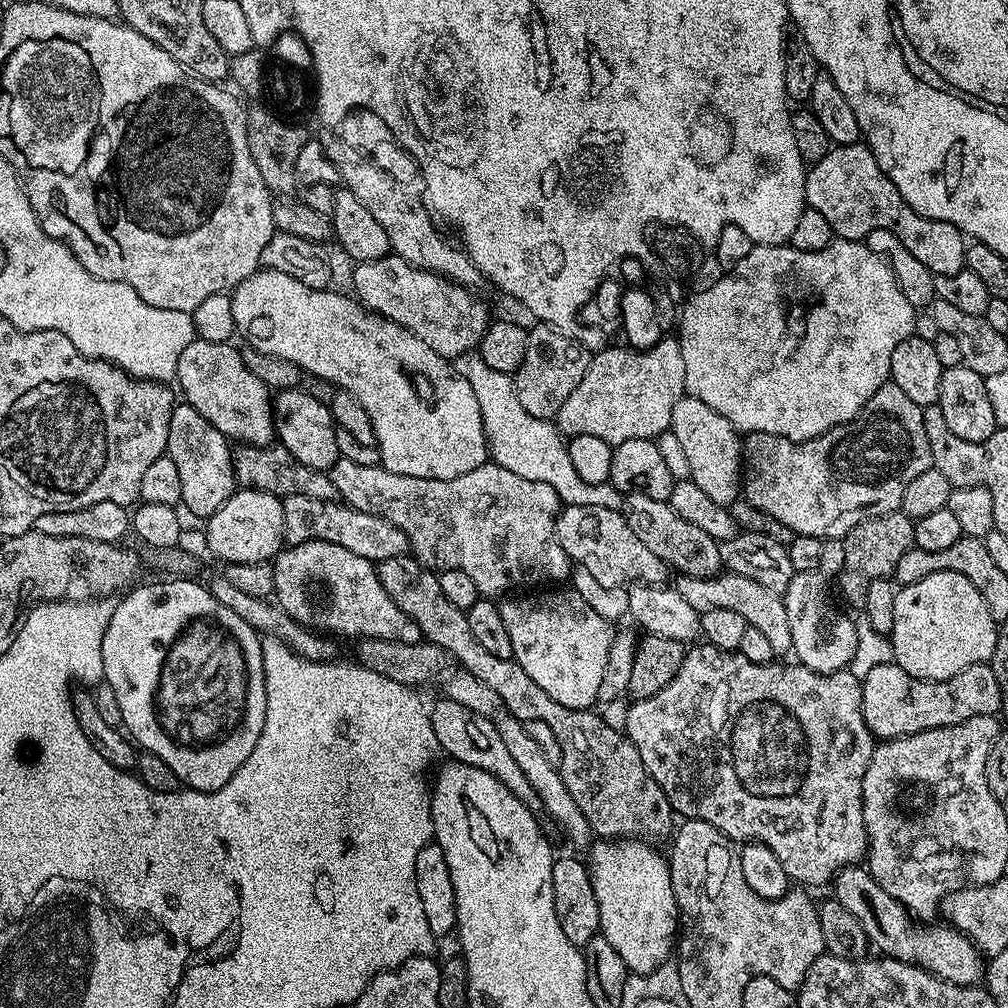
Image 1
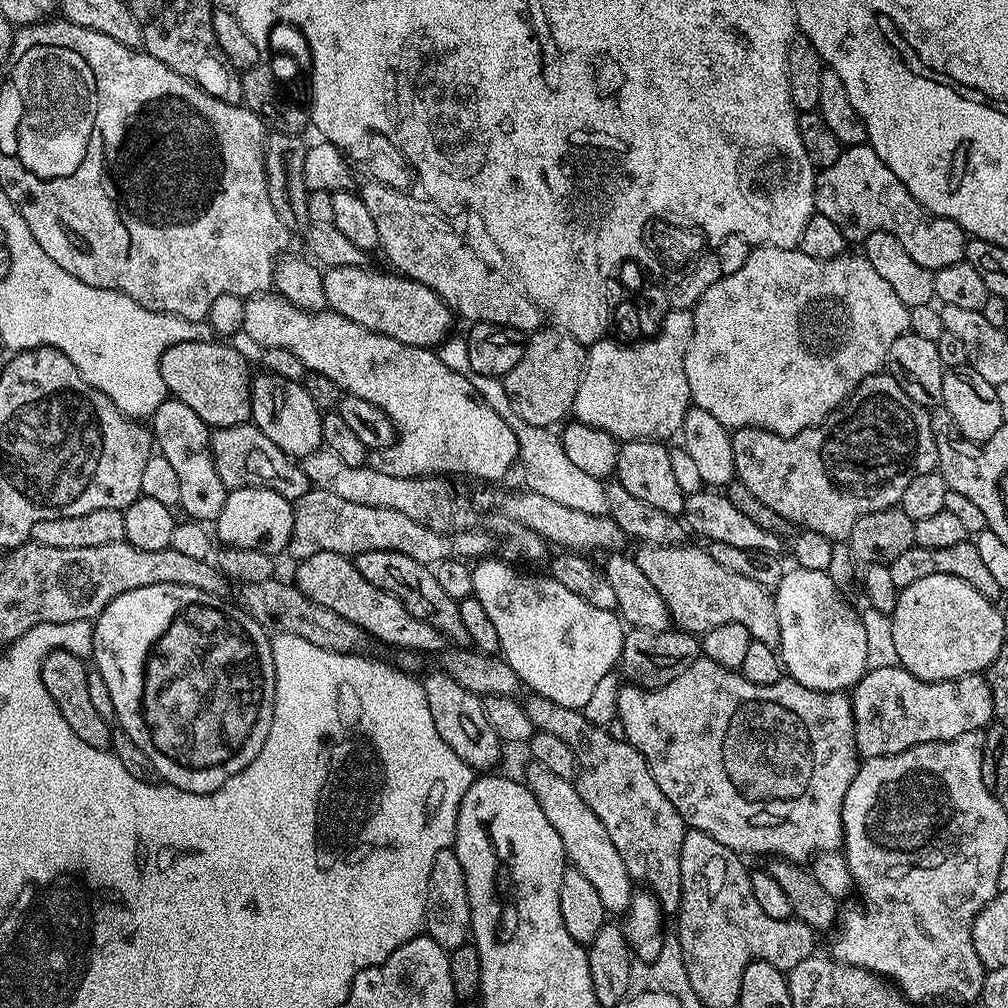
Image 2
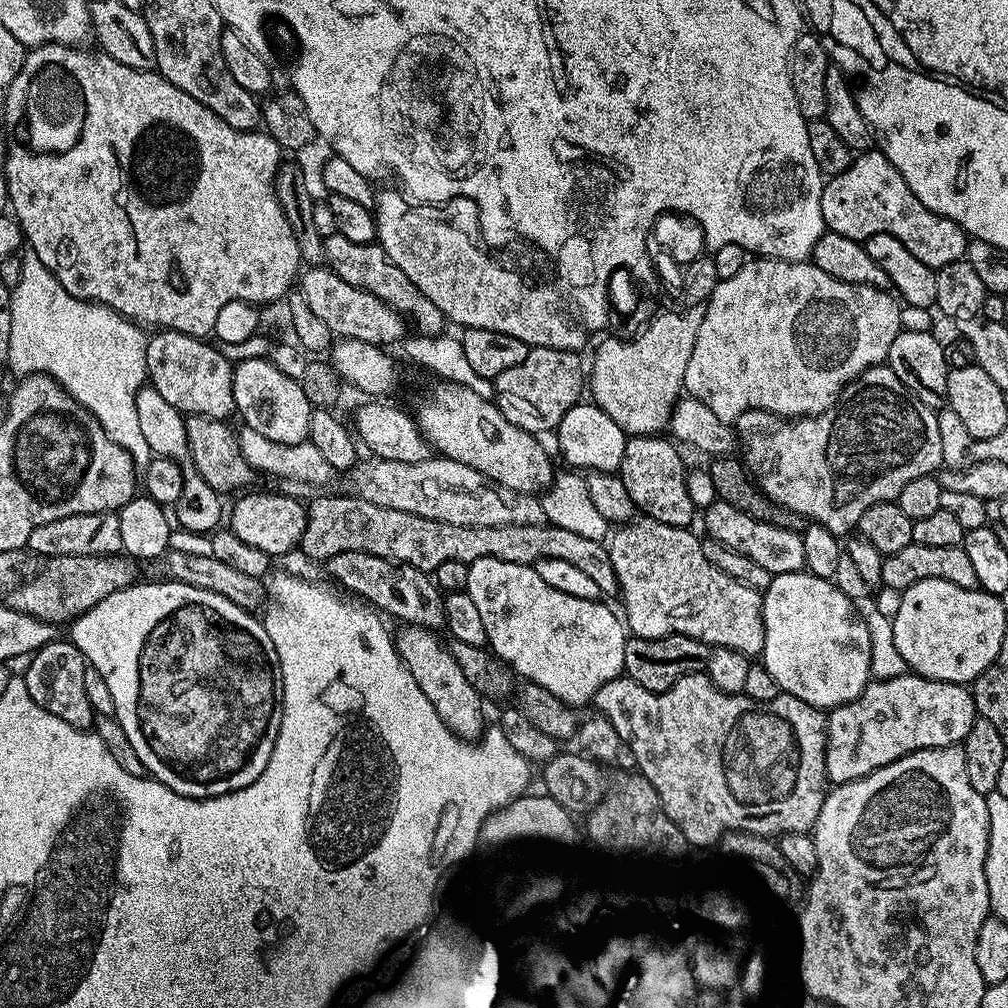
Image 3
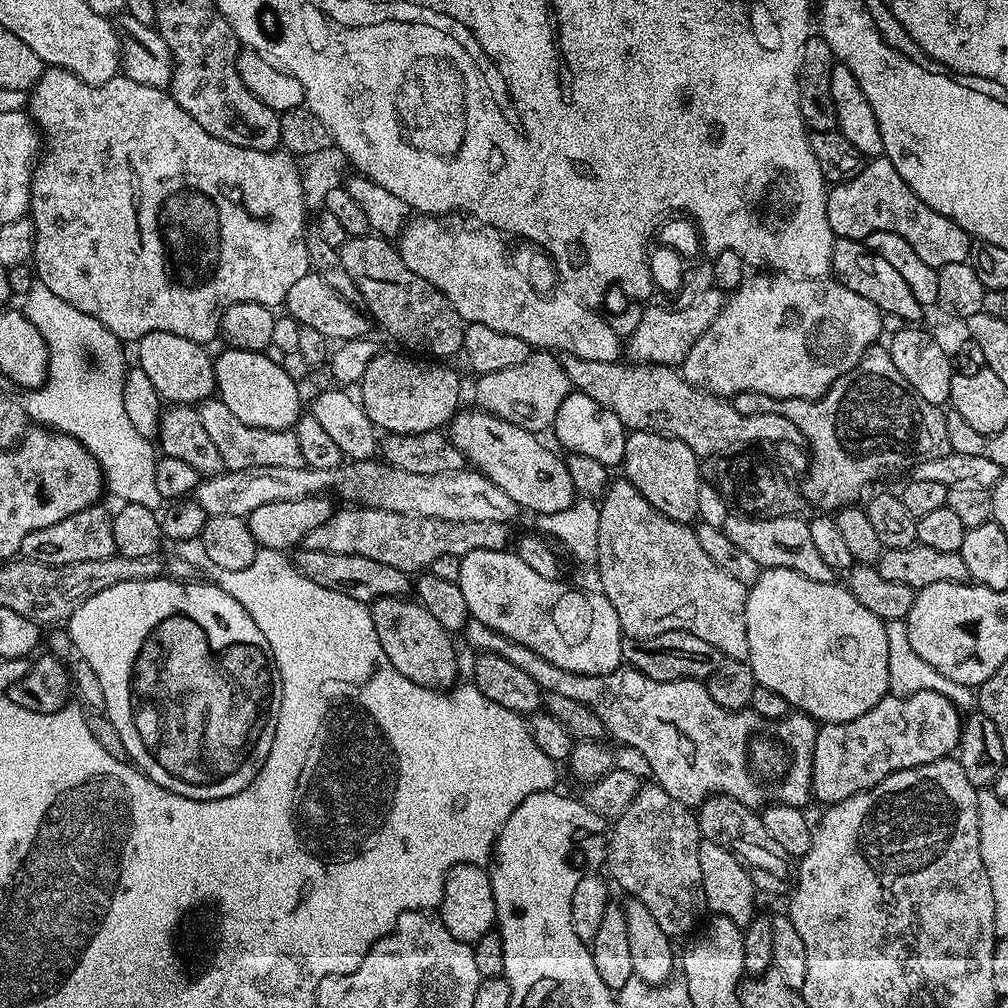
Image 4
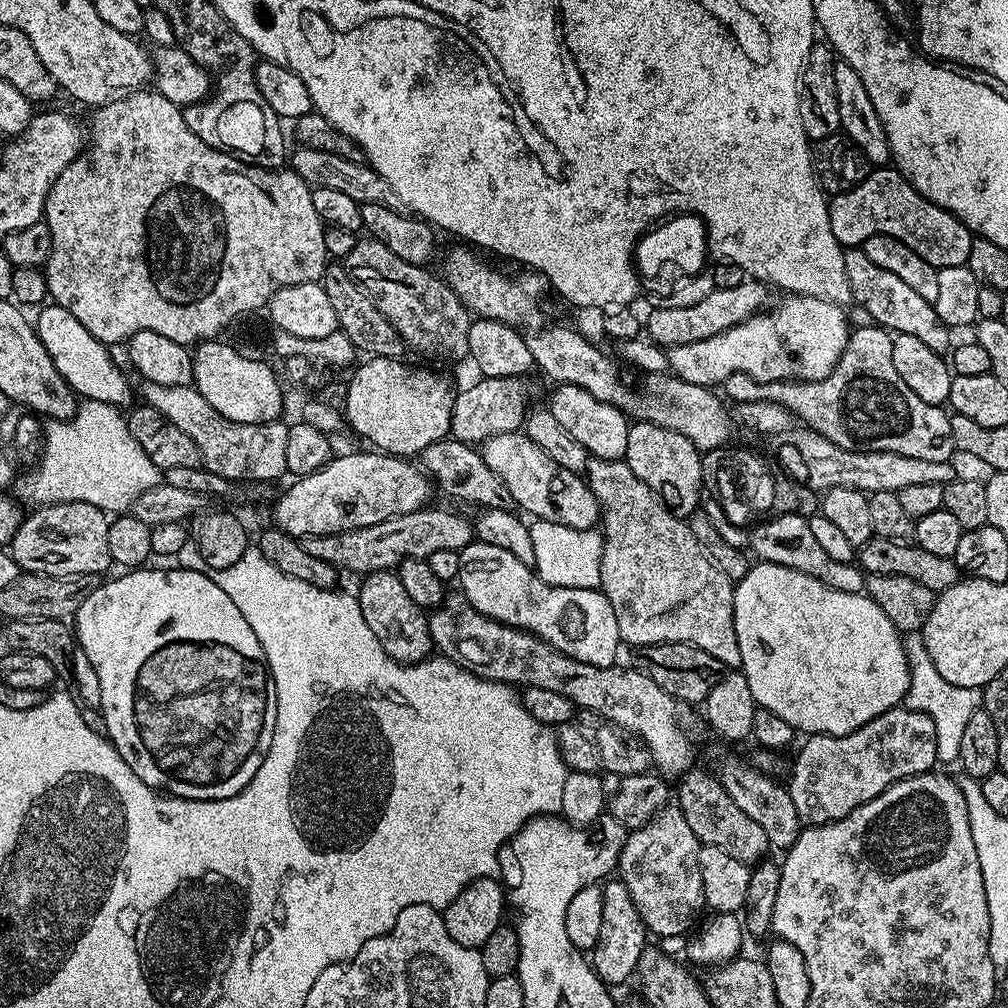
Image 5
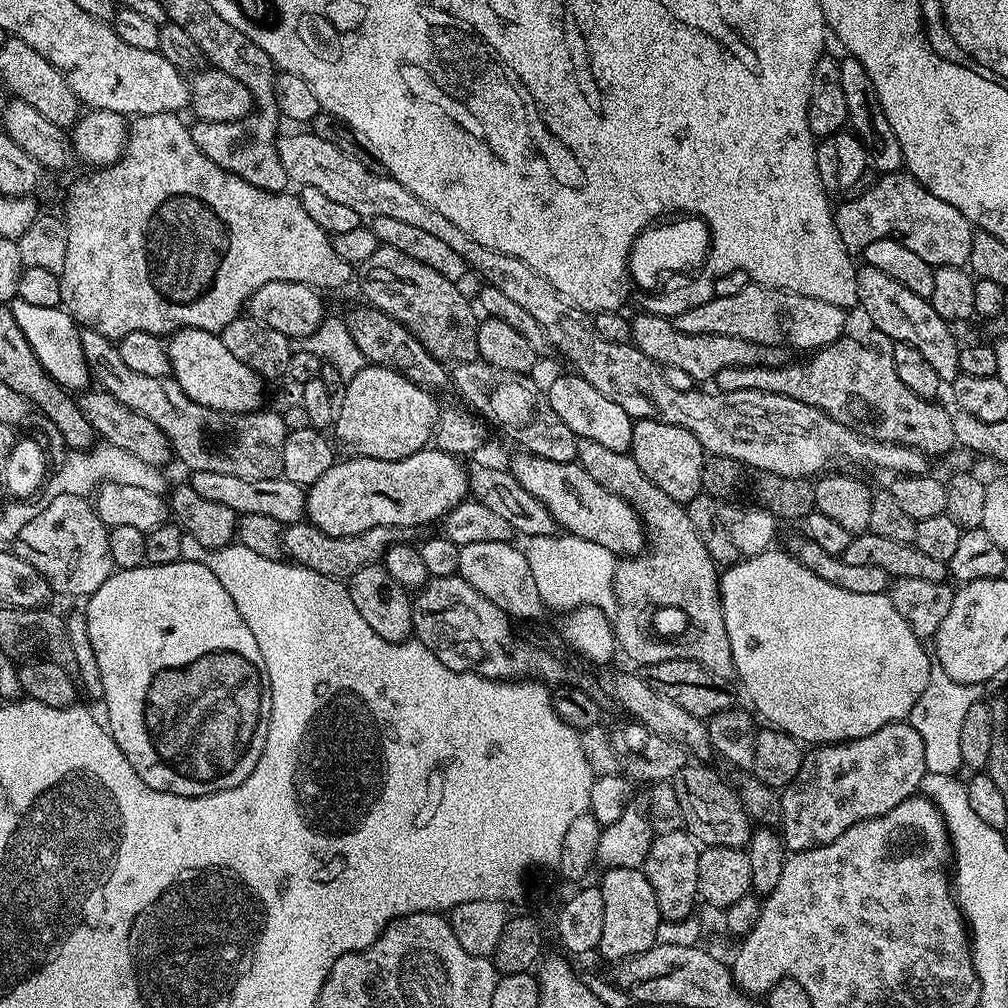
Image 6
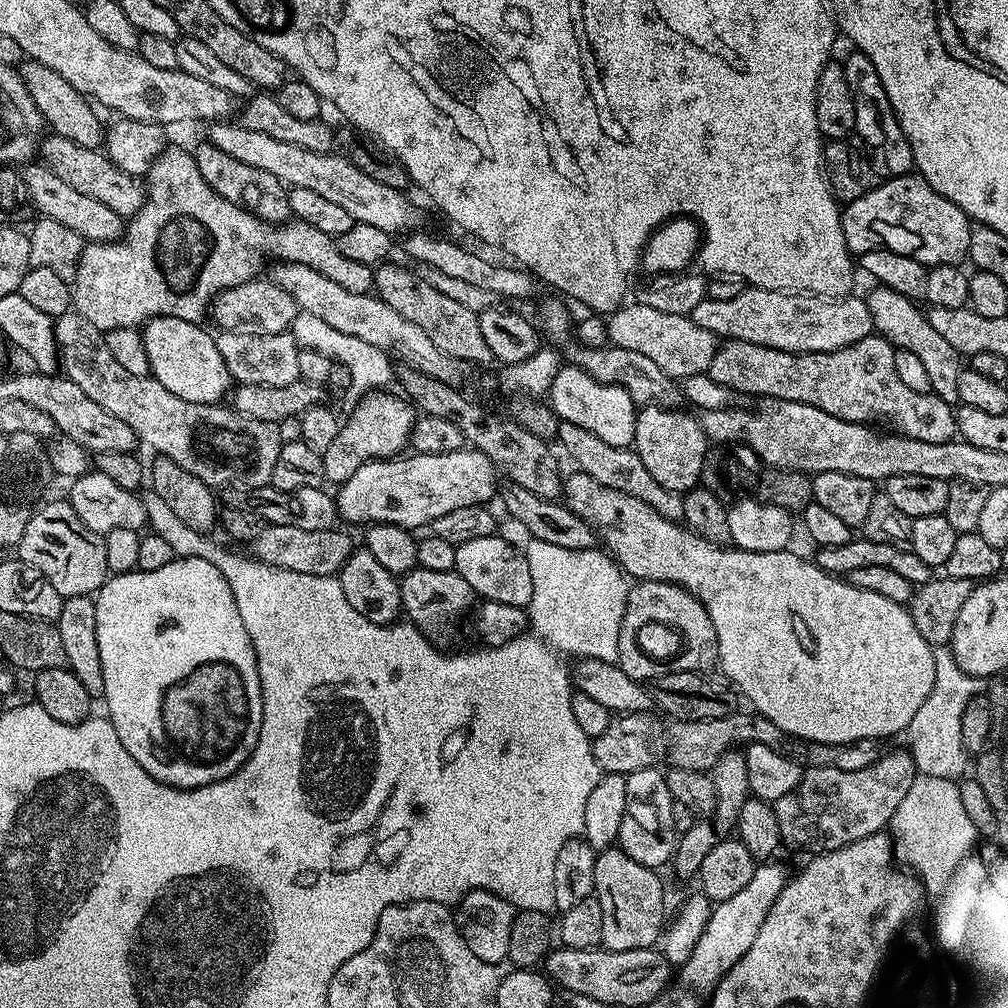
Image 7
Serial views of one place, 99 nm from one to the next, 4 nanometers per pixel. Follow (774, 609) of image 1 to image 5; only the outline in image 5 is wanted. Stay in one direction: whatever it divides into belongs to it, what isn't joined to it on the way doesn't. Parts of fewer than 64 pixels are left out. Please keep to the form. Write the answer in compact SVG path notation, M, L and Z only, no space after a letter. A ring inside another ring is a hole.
M589 459L586 479L600 507L602 517L602 570L599 591L614 606L614 618L618 618L620 639L625 645L641 644L689 644L714 654L725 669L736 670L740 666L738 634L734 634L734 581L726 578L710 558L694 542L687 519L676 516L662 502L642 478L630 470L624 460Z

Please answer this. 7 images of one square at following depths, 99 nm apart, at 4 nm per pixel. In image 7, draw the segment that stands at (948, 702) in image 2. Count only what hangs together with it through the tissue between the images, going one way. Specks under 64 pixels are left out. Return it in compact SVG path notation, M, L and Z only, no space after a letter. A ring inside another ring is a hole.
M885 751L873 764L862 770L843 772L837 768L808 768L801 775L800 785L796 787L796 791L774 802L783 847L797 848L800 852L808 852L807 854L833 852L850 842L858 842L870 834L885 831L889 827L895 810L917 776L911 751L903 751Z

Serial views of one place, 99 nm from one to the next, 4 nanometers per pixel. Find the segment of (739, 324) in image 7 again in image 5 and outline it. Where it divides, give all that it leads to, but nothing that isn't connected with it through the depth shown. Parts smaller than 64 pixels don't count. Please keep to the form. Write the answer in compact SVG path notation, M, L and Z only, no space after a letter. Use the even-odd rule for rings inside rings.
M745 278L741 284L733 288L715 288L703 302L695 306L661 306L646 316L646 336L661 348L667 350L674 346L682 346L690 342L698 342L710 338L714 334L722 334L744 320L749 320L765 307L769 289L760 281Z

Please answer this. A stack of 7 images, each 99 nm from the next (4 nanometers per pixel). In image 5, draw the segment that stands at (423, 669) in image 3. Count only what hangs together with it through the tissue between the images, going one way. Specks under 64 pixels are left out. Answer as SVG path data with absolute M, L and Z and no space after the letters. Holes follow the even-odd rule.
M395 571L370 572L363 580L364 585L358 591L362 618L366 618L366 626L374 630L374 638L382 642L382 650L386 650L391 660L403 665L429 659L433 655L434 645L428 629L428 616L408 597Z

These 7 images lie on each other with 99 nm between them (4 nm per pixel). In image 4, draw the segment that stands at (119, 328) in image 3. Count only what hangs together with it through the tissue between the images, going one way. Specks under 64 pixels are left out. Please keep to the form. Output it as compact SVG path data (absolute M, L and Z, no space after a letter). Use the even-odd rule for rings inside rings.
M37 282L30 290L30 294L23 297L22 304L24 315L38 328L49 350L48 379L40 388L29 391L23 397L24 412L28 415L29 421L51 431L62 432L65 436L72 436L82 446L86 446L88 453L100 463L100 469L104 471L107 491L112 491L117 496L117 501L127 501L128 480L151 482L154 478L158 452L152 440L142 438L142 434L134 430L134 425L126 415L126 363L124 364L124 356L120 353L122 341L113 332L106 330L106 326L102 326L98 318L90 318L90 314L82 314L82 310L70 306L70 302L62 302L62 298L58 298L58 294L54 294L54 290L50 290L45 284ZM88 356L93 356L96 364L91 364Z

